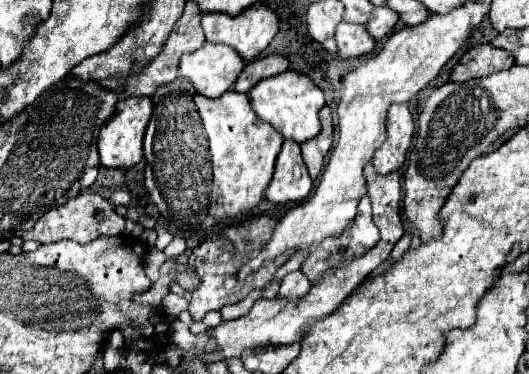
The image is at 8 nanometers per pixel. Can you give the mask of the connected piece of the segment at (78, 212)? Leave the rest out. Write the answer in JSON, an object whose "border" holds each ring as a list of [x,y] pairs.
{"border":[[[81,193],[75,199],[69,199],[63,207],[55,207],[47,211],[35,227],[23,235],[25,239],[33,239],[37,243],[55,243],[59,239],[69,239],[75,243],[89,243],[101,235],[121,235],[125,231],[125,219],[109,209],[111,205],[99,197],[97,193]]]}

